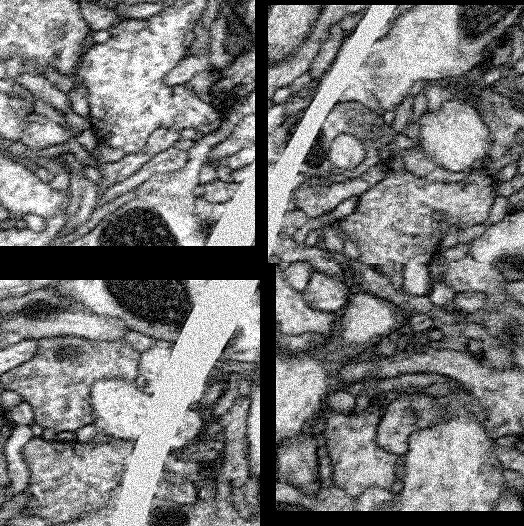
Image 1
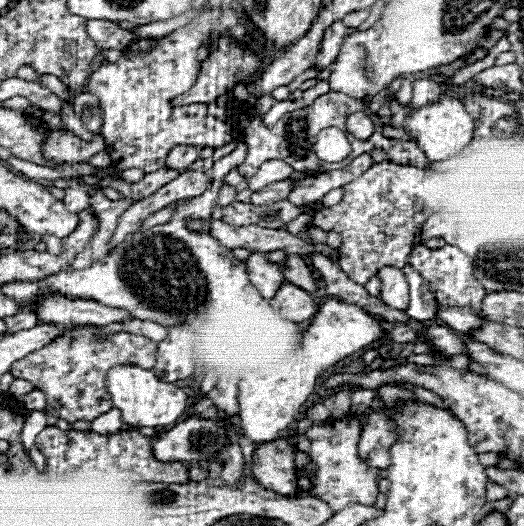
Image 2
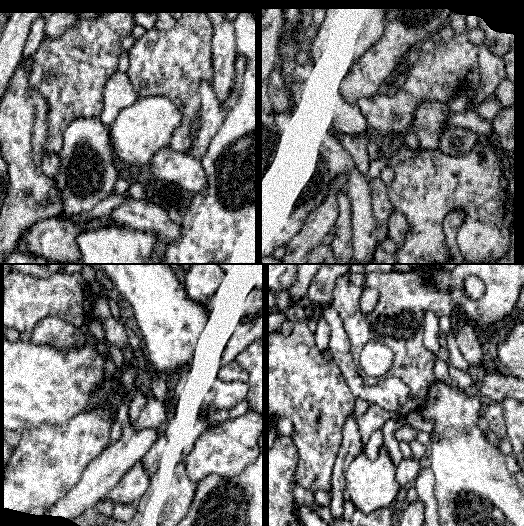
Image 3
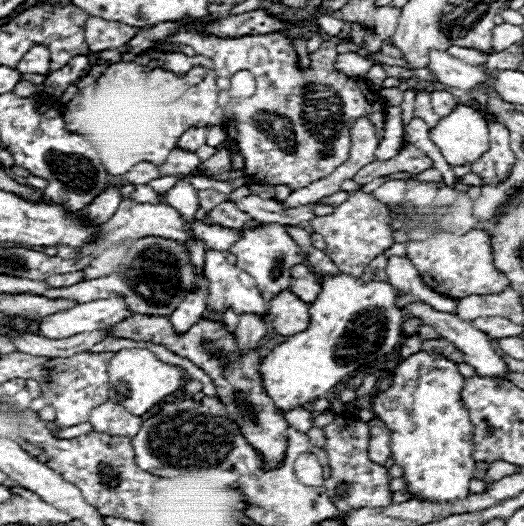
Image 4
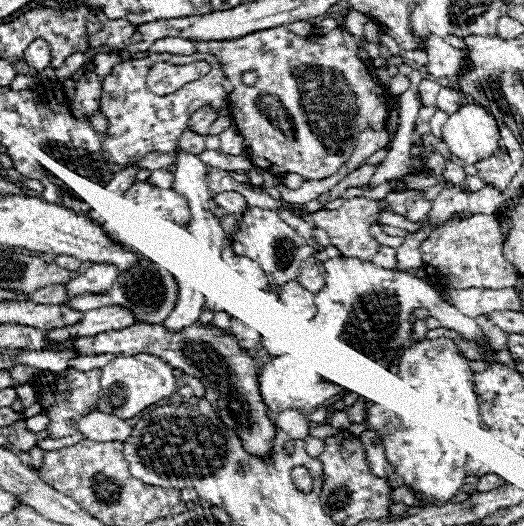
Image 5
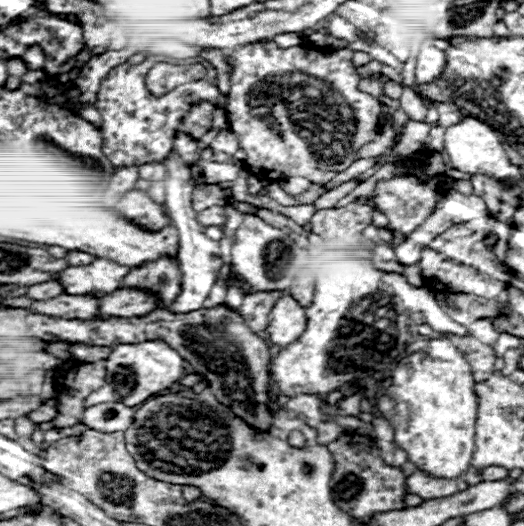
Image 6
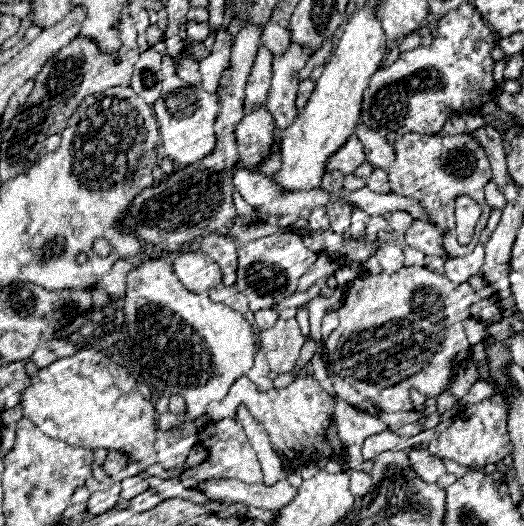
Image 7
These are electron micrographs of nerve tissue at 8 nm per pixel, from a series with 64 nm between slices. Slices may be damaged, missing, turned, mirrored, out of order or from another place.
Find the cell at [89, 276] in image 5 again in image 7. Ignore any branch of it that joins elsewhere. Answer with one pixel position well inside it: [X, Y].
[284, 67]

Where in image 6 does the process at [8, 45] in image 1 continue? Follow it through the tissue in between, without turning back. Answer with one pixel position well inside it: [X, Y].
[60, 39]

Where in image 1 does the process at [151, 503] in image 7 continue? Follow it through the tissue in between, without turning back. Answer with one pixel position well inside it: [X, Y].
[468, 302]

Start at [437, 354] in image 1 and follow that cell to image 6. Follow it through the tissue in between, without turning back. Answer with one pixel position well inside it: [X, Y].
[518, 432]

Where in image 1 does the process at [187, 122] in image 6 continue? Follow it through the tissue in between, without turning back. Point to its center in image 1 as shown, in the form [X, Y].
[163, 139]

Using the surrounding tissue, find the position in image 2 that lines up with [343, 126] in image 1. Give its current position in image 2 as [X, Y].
[330, 118]

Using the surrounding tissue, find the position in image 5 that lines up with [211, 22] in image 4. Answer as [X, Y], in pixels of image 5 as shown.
[213, 19]

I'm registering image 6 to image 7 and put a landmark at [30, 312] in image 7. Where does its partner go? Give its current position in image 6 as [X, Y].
[361, 478]

